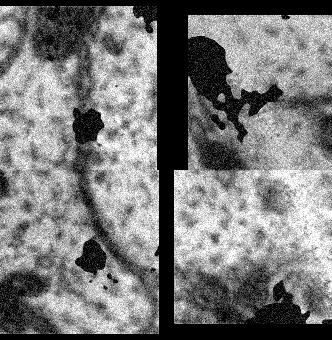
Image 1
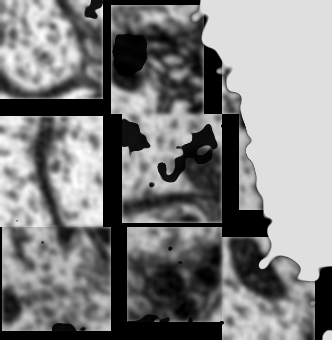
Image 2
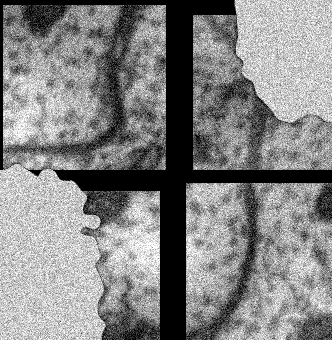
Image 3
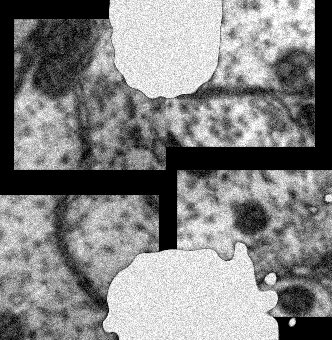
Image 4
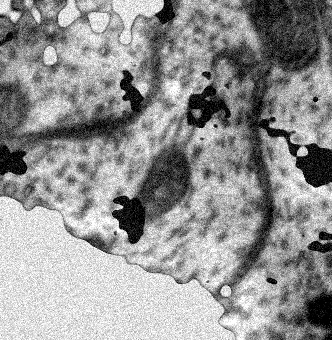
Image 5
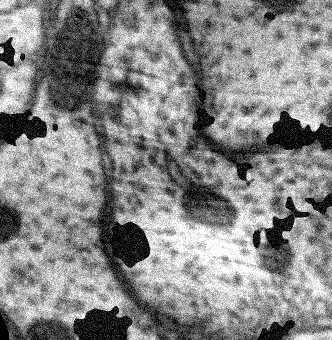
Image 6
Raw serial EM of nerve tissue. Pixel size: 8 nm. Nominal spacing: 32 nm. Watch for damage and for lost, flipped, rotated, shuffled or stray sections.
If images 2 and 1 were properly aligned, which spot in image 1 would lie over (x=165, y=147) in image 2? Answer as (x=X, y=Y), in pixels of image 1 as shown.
(x=328, y=54)

